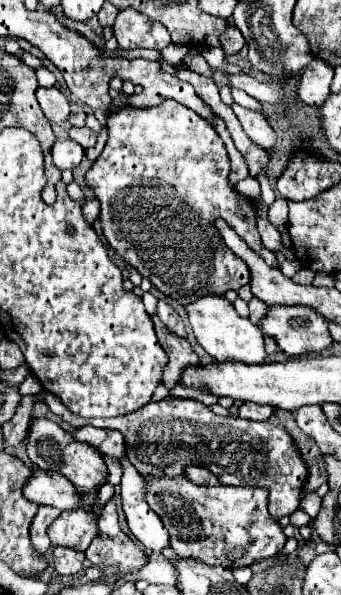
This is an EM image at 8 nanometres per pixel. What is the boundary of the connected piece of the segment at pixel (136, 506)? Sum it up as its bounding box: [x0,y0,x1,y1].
[120,455,170,551]

